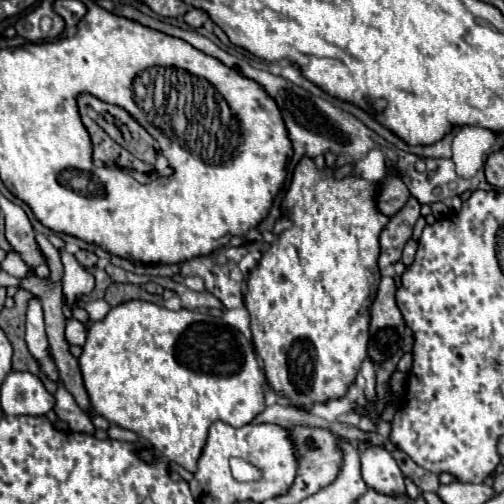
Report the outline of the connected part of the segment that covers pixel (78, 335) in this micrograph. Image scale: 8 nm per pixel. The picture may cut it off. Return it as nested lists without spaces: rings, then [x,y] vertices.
[[[66,319],[66,341],[70,345],[84,345],[84,339],[86,339],[86,325],[80,323],[78,319]]]

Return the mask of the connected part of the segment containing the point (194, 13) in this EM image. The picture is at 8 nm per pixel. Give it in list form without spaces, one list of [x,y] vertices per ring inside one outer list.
[[[190,9],[190,11],[184,15],[184,21],[186,21],[190,27],[202,27],[202,25],[208,21],[208,13],[202,11],[202,9]]]

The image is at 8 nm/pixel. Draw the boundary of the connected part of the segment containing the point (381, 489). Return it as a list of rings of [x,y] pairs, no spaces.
[[[378,445],[368,447],[362,453],[362,479],[368,489],[374,489],[380,495],[390,497],[404,497],[406,485],[400,467],[396,465],[394,457]]]

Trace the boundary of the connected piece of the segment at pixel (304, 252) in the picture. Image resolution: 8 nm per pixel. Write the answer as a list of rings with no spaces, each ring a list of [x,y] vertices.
[[[302,159],[298,163],[298,167],[294,169],[294,175],[292,175],[292,185],[286,193],[286,199],[284,199],[284,211],[290,215],[292,219],[292,227],[288,231],[284,231],[280,235],[280,239],[276,243],[272,243],[272,247],[268,249],[268,253],[262,255],[258,267],[248,275],[248,293],[244,297],[244,305],[250,313],[250,329],[252,329],[252,341],[254,341],[254,347],[256,347],[256,353],[258,357],[262,359],[264,363],[264,371],[266,371],[266,383],[278,393],[278,395],[284,395],[292,401],[294,407],[298,409],[308,409],[310,405],[314,403],[326,403],[330,399],[340,399],[346,395],[348,387],[354,383],[356,379],[356,373],[366,357],[366,347],[368,347],[368,323],[370,323],[370,305],[372,305],[372,299],[376,297],[376,291],[378,291],[378,285],[380,285],[380,271],[378,271],[378,253],[380,253],[380,243],[378,243],[378,237],[380,237],[380,231],[384,229],[384,225],[388,223],[388,217],[384,217],[378,209],[376,209],[376,183],[370,183],[370,181],[364,181],[362,177],[358,175],[350,175],[342,181],[336,181],[334,179],[334,169],[324,169],[320,171],[316,167],[316,163],[312,159]]]

